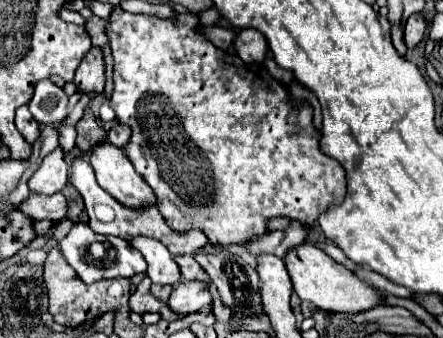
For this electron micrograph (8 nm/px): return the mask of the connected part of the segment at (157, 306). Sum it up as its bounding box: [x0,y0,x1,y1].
[129,278,175,321]

